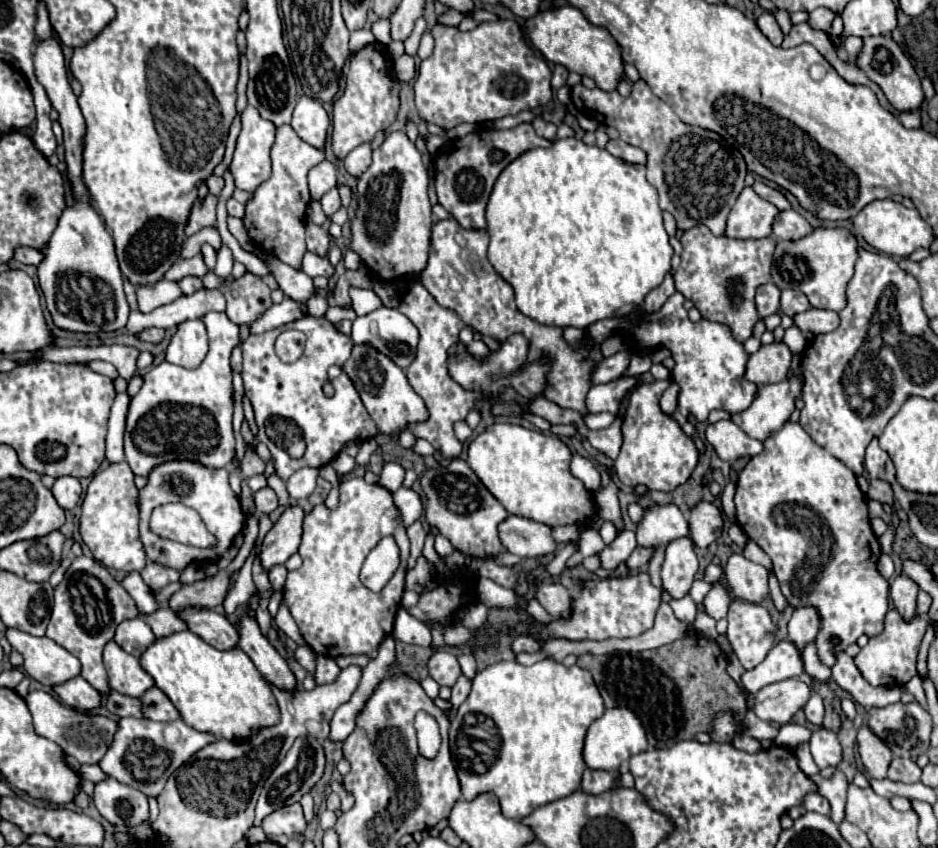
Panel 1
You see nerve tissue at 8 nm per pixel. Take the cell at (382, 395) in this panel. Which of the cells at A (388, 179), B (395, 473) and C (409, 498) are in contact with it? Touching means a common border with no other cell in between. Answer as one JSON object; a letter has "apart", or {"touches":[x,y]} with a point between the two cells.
{"A":{"touches":[420,396]},"B":"apart","C":"apart"}

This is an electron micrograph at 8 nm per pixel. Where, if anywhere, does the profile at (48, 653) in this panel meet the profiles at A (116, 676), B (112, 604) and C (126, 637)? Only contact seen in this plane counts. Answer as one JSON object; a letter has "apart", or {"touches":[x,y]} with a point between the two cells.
{"A":"apart","B":{"touches":[67,651]},"C":"apart"}

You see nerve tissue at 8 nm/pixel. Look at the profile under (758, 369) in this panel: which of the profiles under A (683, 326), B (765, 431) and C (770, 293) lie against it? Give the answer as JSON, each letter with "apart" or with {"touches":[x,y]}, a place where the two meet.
{"A":{"touches":[745,378]},"B":{"touches":[772,383]},"C":"apart"}

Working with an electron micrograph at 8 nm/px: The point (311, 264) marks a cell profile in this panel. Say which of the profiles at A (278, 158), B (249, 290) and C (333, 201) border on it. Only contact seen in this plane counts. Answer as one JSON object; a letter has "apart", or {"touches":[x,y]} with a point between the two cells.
{"A":{"touches":[302,259]},"B":"apart","C":"apart"}

